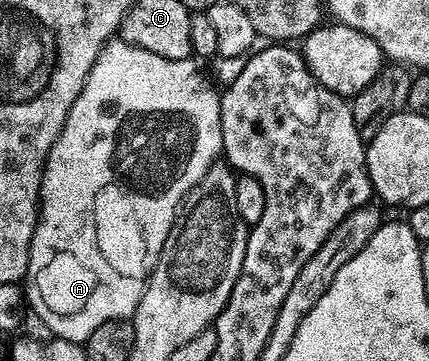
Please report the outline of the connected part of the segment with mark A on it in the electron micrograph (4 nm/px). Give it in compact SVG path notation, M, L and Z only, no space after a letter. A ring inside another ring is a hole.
M111 40L103 46L100 56L96 56L96 64L86 77L80 96L76 96L76 104L66 117L64 128L55 140L50 155L46 158L46 166L42 169L42 197L38 203L38 223L30 241L30 259L24 279L24 289L29 309L40 316L40 320L48 323L55 338L63 338L65 342L84 344L105 322L126 320L133 315L140 304L146 282L154 271L156 260L164 248L164 240L168 240L168 232L174 226L174 220L180 207L185 203L190 189L208 172L213 162L219 161L222 154L222 133L220 132L219 91L214 91L215 83L198 71L199 63L185 58L184 60L168 60L164 56L156 56L152 52L144 52L132 44L121 40Z

